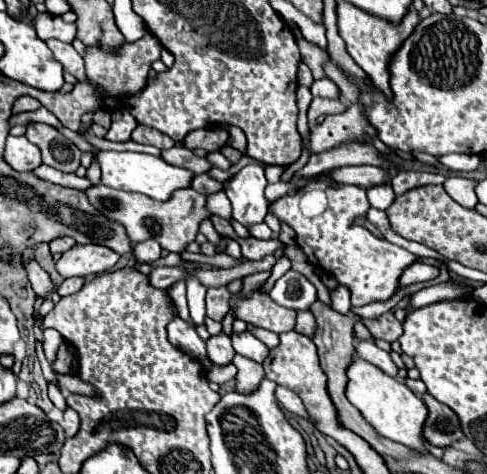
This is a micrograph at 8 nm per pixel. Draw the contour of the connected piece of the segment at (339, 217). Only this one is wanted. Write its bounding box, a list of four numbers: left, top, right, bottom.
[270,180,420,306]

